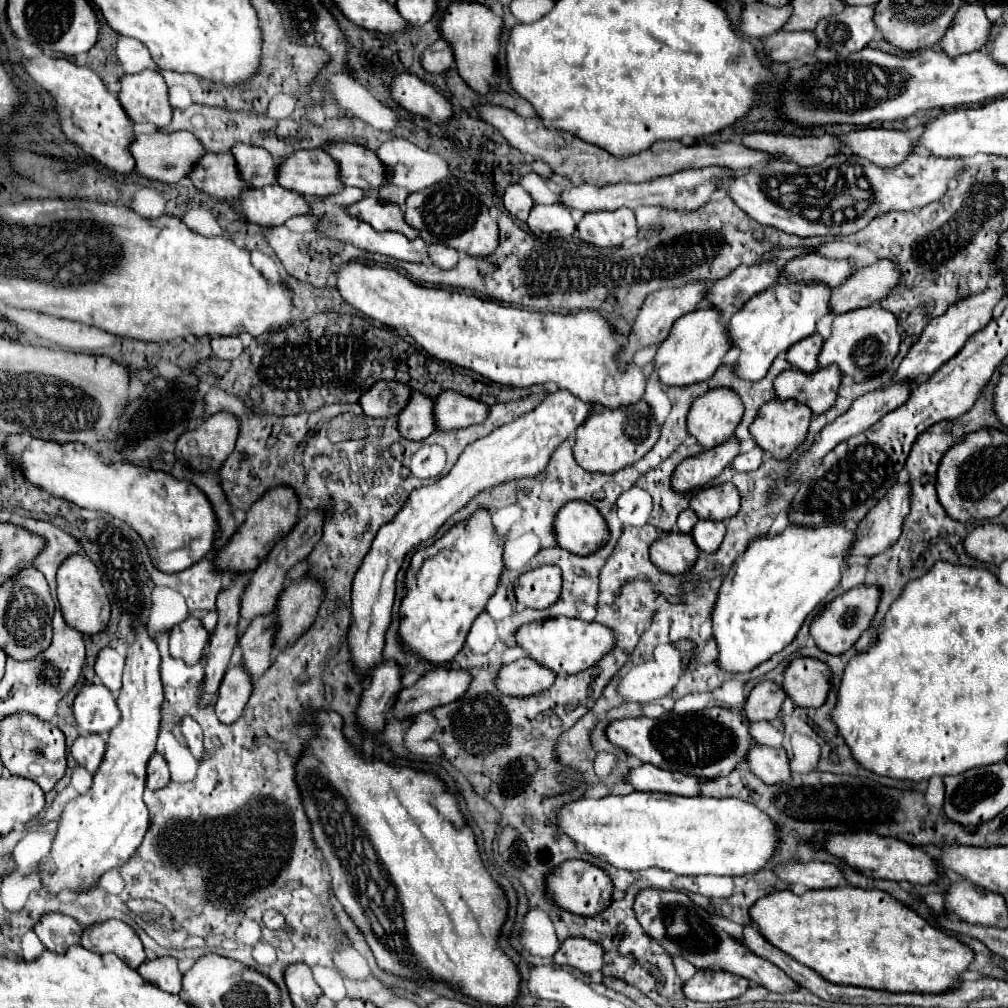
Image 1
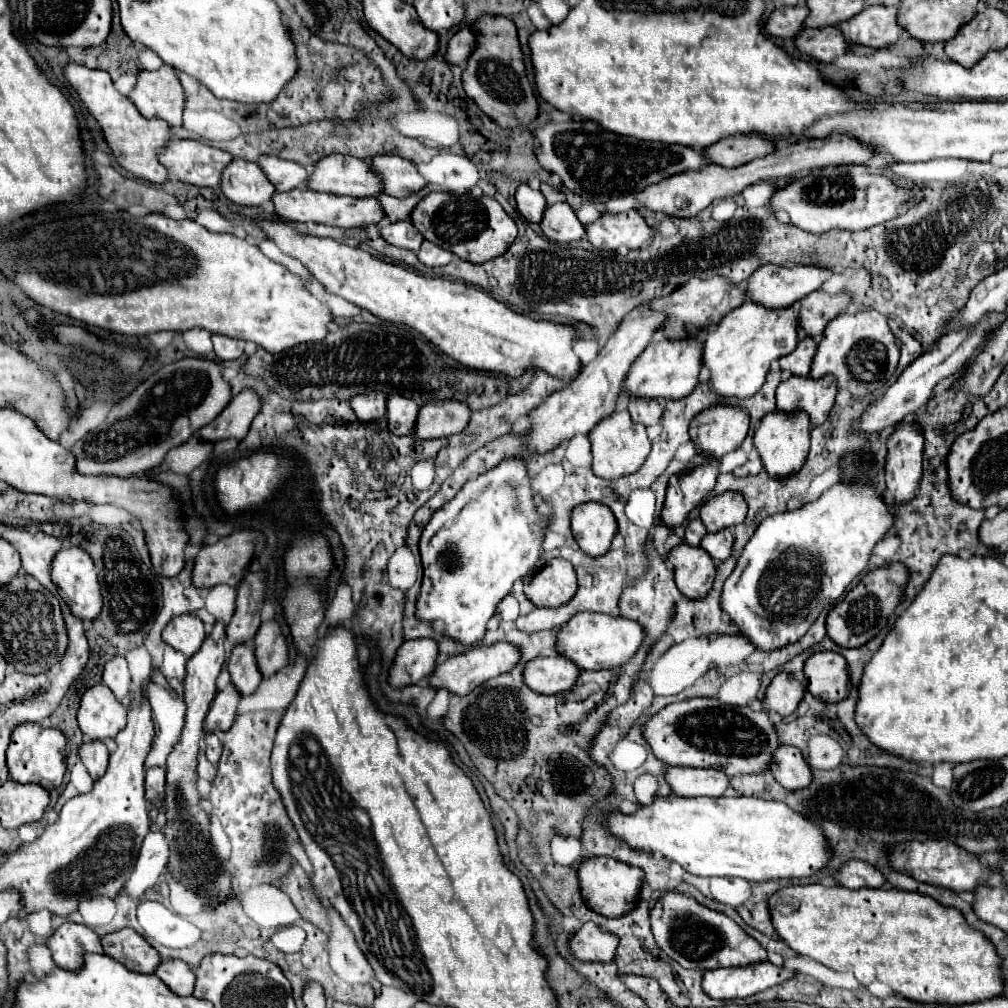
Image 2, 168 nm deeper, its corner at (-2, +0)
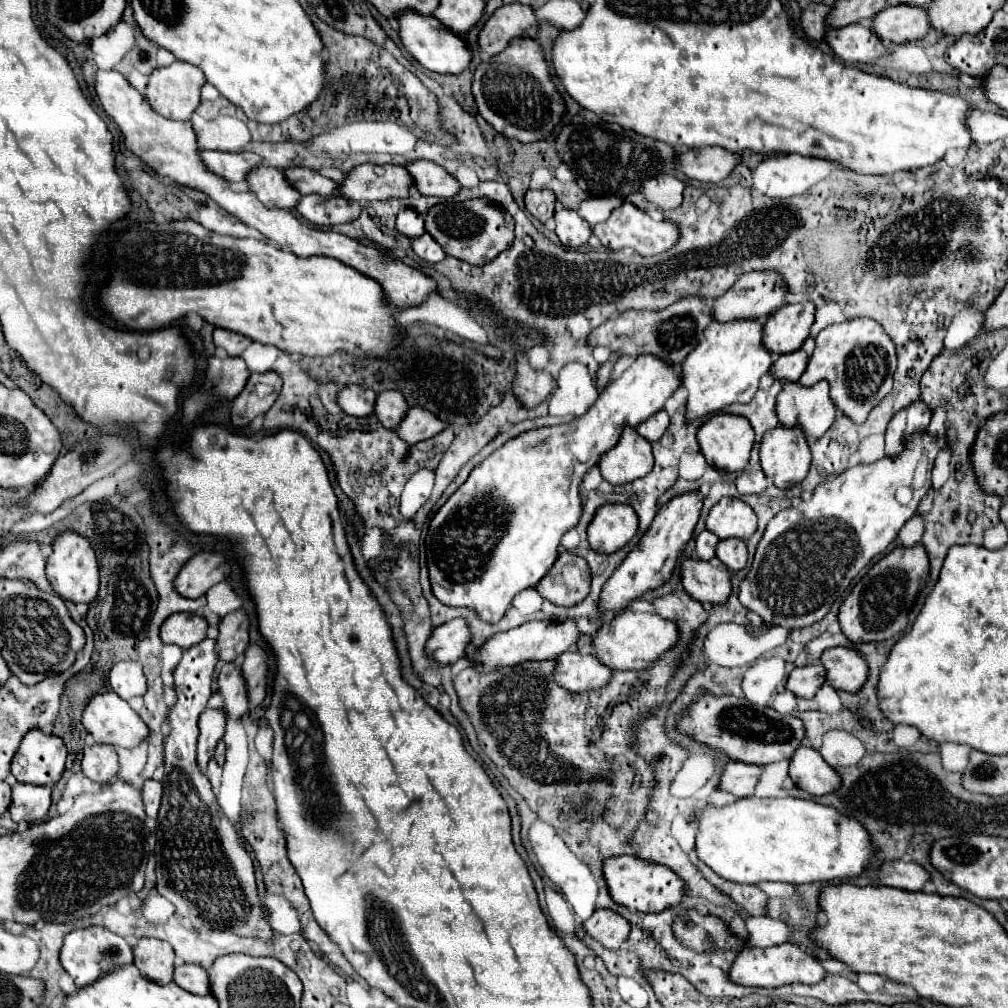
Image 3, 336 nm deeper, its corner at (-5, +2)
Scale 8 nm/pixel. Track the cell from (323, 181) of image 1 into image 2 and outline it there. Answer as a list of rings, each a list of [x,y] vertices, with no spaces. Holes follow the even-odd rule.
[[[332,154],[316,164],[308,182],[310,190],[336,196],[378,196],[384,192],[382,176],[364,160]]]

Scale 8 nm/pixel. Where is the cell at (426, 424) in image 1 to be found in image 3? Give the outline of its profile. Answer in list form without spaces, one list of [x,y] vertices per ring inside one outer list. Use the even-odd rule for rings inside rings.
[[[381,392],[377,396],[375,416],[389,430],[395,430],[395,426],[405,418],[407,410],[409,410],[409,406],[407,406],[401,392]]]

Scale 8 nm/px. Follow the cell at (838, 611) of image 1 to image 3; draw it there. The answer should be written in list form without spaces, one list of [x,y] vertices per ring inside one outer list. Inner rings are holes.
[[[919,544],[911,548],[895,548],[883,556],[871,570],[855,584],[851,594],[839,608],[841,632],[849,642],[881,642],[897,636],[907,626],[907,614],[929,574],[929,558]]]

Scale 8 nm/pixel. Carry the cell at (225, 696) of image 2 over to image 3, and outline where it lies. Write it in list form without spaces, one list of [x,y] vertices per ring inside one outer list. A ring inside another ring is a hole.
[[[221,708],[207,710],[199,718],[201,732],[199,732],[199,742],[197,742],[197,762],[199,762],[199,768],[203,772],[207,768],[209,758],[213,756],[217,742],[225,734],[225,722],[227,722],[227,716],[225,716],[225,712],[221,712]]]

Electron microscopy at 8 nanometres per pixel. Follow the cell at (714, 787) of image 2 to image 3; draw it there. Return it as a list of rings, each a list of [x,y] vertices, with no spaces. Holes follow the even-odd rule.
[[[729,762],[723,768],[723,774],[719,778],[719,790],[725,790],[737,798],[751,796],[755,790],[755,784],[759,780],[759,774],[761,774],[759,766]]]

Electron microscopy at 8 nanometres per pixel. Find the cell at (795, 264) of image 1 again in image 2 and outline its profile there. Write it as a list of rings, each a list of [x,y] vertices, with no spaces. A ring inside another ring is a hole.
[[[766,264],[760,266],[746,282],[746,296],[770,310],[780,310],[780,308],[790,308],[794,302],[802,300],[804,296],[808,296],[810,292],[818,290],[826,278],[830,278],[832,272],[824,270],[824,268],[816,268],[816,266],[796,266],[796,268],[784,268],[784,266],[776,266],[776,264]]]

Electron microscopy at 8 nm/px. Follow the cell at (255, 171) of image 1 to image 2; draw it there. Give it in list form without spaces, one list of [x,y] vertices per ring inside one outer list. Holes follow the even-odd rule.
[[[260,158],[260,168],[276,186],[278,192],[290,192],[294,188],[306,186],[310,174],[296,162],[282,158]]]

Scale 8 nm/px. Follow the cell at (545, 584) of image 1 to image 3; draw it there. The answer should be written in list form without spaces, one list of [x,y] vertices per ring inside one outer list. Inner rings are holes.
[[[563,552],[545,578],[535,586],[535,590],[549,602],[557,606],[573,606],[581,602],[591,588],[591,576],[587,562],[577,556]]]

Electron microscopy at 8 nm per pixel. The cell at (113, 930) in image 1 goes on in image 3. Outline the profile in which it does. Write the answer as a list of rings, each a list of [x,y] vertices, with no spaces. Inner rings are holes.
[[[139,938],[139,942],[133,946],[133,956],[133,964],[147,980],[157,984],[169,984],[173,980],[175,954],[169,942],[157,938]]]

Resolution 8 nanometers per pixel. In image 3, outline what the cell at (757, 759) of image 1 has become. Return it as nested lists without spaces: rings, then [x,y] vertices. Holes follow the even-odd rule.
[[[801,746],[793,754],[789,762],[789,776],[797,788],[815,796],[823,796],[839,788],[839,774],[821,758],[815,748],[809,746]]]

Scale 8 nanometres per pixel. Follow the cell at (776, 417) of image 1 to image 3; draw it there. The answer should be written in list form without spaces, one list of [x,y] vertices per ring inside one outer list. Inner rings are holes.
[[[775,426],[769,432],[763,434],[761,440],[761,448],[759,448],[759,456],[761,456],[761,468],[765,472],[765,476],[771,476],[777,488],[789,488],[797,482],[801,482],[807,476],[809,464],[811,464],[811,452],[809,452],[809,444],[805,440],[805,432],[801,430],[801,426]]]

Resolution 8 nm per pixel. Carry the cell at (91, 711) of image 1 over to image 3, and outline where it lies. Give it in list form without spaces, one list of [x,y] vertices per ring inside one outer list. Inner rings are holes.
[[[115,692],[95,694],[89,700],[81,722],[97,744],[135,748],[147,736],[147,726],[143,720],[139,720],[131,706]]]

